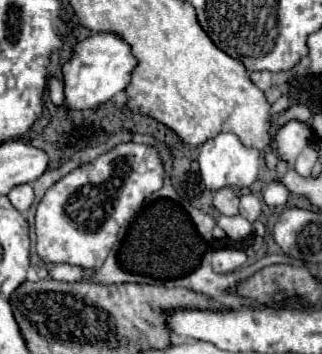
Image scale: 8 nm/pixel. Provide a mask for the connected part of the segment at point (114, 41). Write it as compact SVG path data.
M112 33L90 35L84 41L78 41L72 47L70 59L64 63L64 107L82 111L106 103L112 95L126 89L130 73L136 65L136 59L130 53L130 47Z

